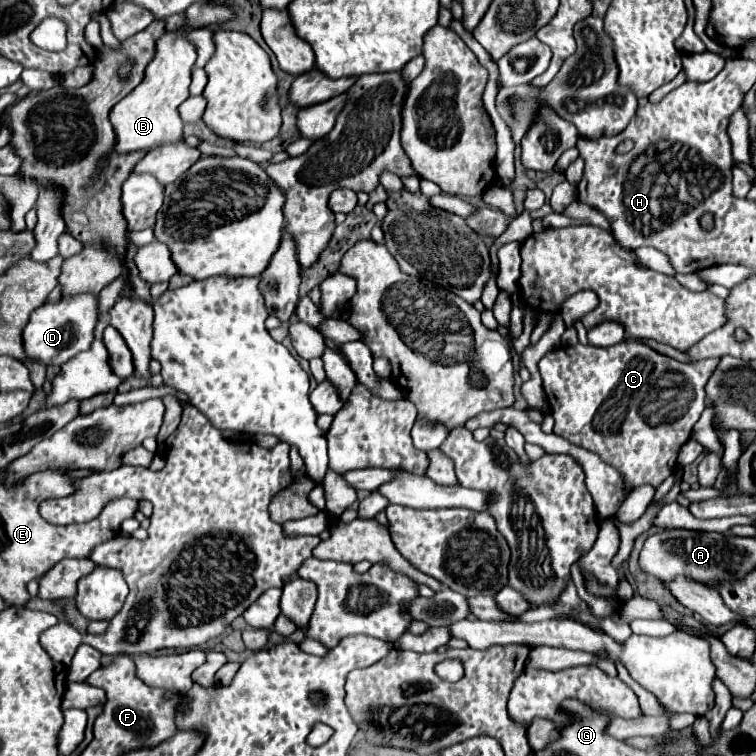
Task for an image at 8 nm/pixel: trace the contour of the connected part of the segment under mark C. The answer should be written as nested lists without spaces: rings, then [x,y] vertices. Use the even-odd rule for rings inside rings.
[[[621,341],[611,347],[561,345],[539,361],[545,397],[555,419],[555,433],[567,441],[597,453],[605,463],[619,469],[627,487],[659,487],[671,473],[681,445],[691,437],[691,429],[705,409],[705,383],[716,369],[719,357],[707,358],[691,365],[669,359],[645,343]]]

